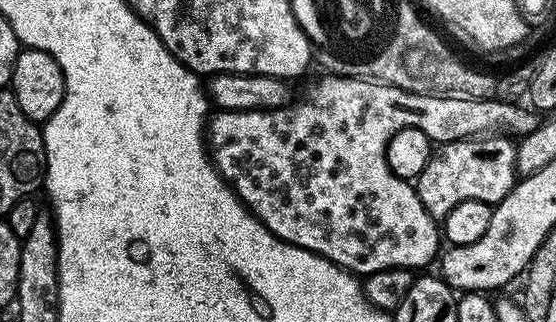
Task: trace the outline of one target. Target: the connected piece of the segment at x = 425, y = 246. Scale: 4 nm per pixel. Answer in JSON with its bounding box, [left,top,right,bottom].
[206,75,538,275]

